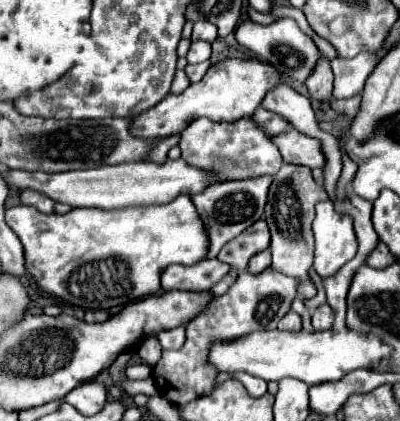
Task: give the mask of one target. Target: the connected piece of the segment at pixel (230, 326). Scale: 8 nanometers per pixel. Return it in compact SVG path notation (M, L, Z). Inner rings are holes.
M272 269L260 275L252 275L248 271L244 271L244 275L238 275L236 283L228 289L228 293L216 297L204 313L200 313L196 319L188 323L184 347L180 351L162 353L162 359L152 369L158 391L174 405L186 405L194 399L210 395L218 377L216 367L206 361L210 347L218 341L234 341L254 331L276 329L278 321L290 311L290 303L294 297L296 281L288 279L288 275L280 275Z

